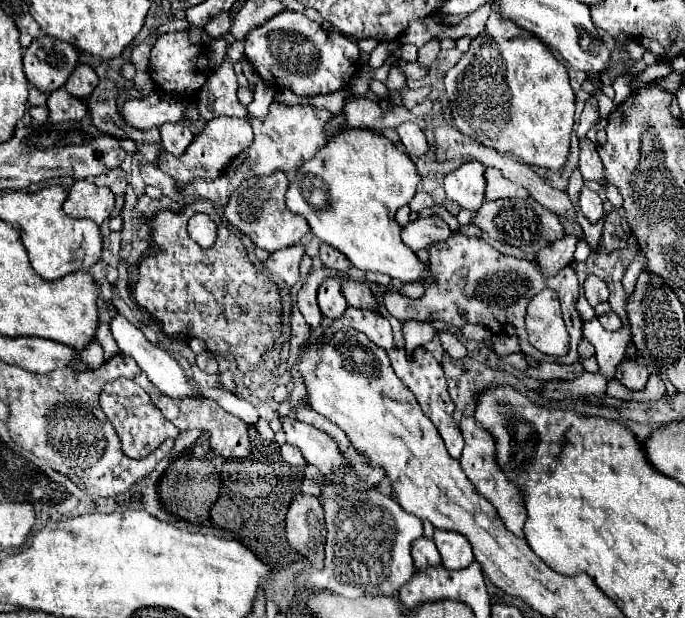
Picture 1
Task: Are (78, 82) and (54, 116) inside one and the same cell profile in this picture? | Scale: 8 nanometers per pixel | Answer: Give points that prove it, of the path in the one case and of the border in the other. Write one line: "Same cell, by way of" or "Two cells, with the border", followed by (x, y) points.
Two cells, with the border (64, 87), (64, 89), (71, 96), (74, 96), (74, 99), (84, 101)

